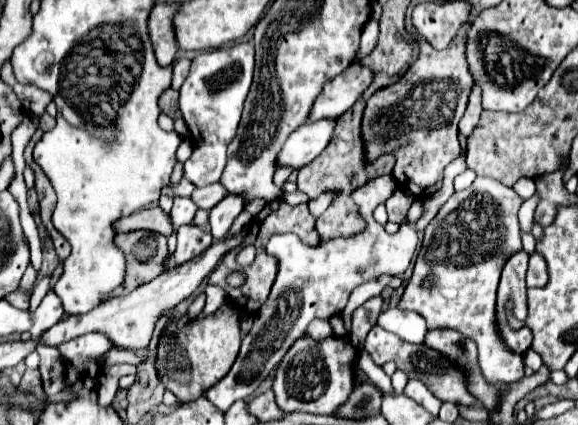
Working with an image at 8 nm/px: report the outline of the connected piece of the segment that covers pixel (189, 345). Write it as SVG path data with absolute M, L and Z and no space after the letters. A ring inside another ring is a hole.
M221 306L213 316L199 316L189 324L171 324L169 332L159 342L157 352L157 372L161 384L171 390L181 402L191 402L203 396L215 382L219 382L235 362L241 346L241 316L229 308Z

